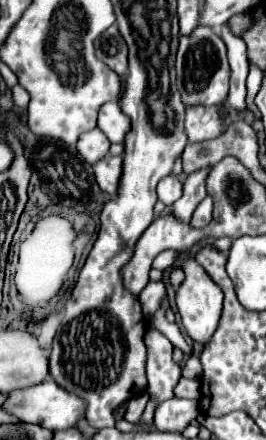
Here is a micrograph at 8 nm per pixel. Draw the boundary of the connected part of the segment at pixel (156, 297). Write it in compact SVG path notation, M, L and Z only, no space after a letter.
M150 282L142 292L140 292L140 304L144 316L152 316L164 302L166 298L166 286L164 282Z

